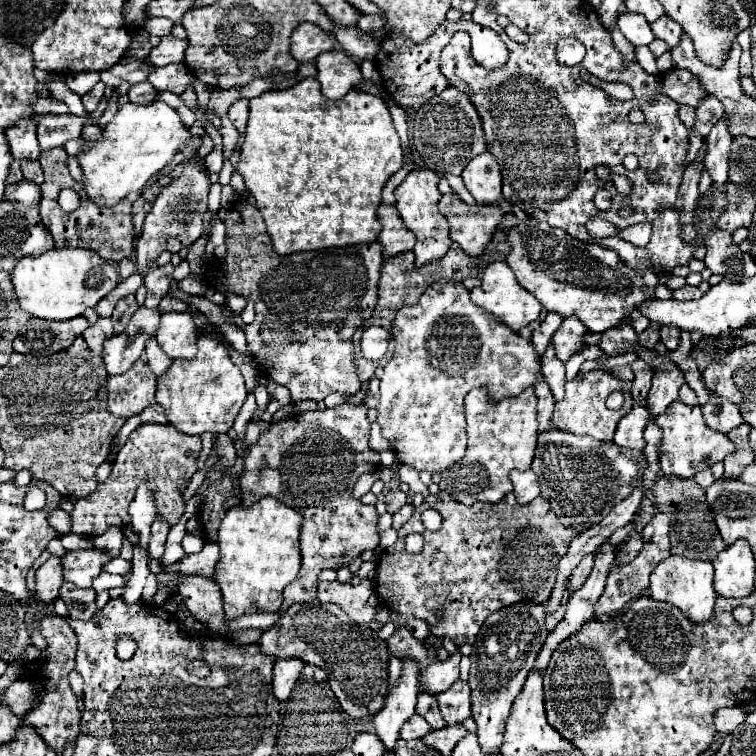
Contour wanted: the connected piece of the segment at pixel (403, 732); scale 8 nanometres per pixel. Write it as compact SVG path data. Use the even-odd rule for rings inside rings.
M412 715L400 729L400 737L402 739L418 739L424 737L430 731L430 725L426 723L426 719L422 719L420 715Z

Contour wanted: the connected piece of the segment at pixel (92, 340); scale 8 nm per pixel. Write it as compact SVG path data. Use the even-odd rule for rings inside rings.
M100 317L96 323L92 323L84 333L84 341L88 343L88 347L96 353L96 355L102 355L102 345L104 341L114 335L114 329L112 329L112 319L110 317Z

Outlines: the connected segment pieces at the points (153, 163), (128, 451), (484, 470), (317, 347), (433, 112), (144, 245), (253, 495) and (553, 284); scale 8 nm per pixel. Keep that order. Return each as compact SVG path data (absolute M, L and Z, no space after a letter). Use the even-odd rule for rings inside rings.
M164 101L138 105L138 137L136 137L136 111L130 103L130 113L118 113L112 123L104 127L104 137L96 143L86 141L84 153L78 157L84 171L84 189L88 197L100 205L116 205L132 191L140 191L152 175L162 171L182 147L192 145L192 127L186 127Z
M142 423L136 431L130 433L124 447L118 451L114 467L110 477L98 485L94 493L88 497L82 497L74 503L74 509L70 513L70 531L78 535L100 535L110 525L126 527L130 523L128 505L134 497L134 491L140 481L150 481L150 491L154 493L156 505L160 505L158 515L166 517L170 525L176 525L182 517L186 503L182 499L180 487L190 481L190 477L196 473L196 457L202 449L200 437L184 435L182 431L176 431L170 425L158 425L158 423Z
M534 387L524 389L518 397L502 399L498 403L486 401L484 389L472 389L464 399L464 415L468 423L468 449L460 463L456 463L448 475L442 471L440 489L450 493L452 499L472 505L476 501L498 503L506 493L512 491L508 479L512 469L530 469L536 449L536 395Z
M236 201L224 219L226 225L226 257L212 273L216 277L216 287L244 297L246 301L258 303L255 319L244 325L248 353L256 361L256 367L292 393L292 403L304 399L322 401L330 393L354 395L362 389L362 381L356 373L356 353L352 337L354 333L372 317L378 299L378 281L382 269L382 245L352 245L342 249L322 249L292 253L280 257L270 243L260 211L248 201Z
M448 87L424 103L412 121L412 147L420 157L420 163L434 173L462 175L462 169L480 153L486 153L486 139L482 119L476 105L466 93L456 87Z
M186 167L178 179L164 187L164 191L156 197L152 211L146 215L142 233L136 239L134 261L138 271L148 271L162 251L178 253L180 249L190 247L202 235L202 213L208 209L208 189L210 181L204 167L202 171L198 167Z
M342 403L336 407L328 407L324 411L308 411L296 413L284 421L272 423L270 429L262 431L258 441L246 445L244 441L244 471L240 473L240 487L242 487L242 503L254 505L262 497L280 499L284 505L294 507L302 517L300 529L300 551L302 551L302 567L298 577L284 589L284 599L288 603L306 603L316 599L316 585L318 573L322 569L340 569L348 565L354 557L358 557L366 549L376 549L378 545L378 513L376 507L364 505L352 497L352 489L360 475L374 473L380 467L380 455L370 449L370 421L366 417L368 407L364 403L352 405Z
M522 223L512 227L506 241L510 245L506 263L514 271L518 283L538 297L546 311L554 311L560 317L574 315L594 333L618 327L624 317L630 317L642 299L656 295L656 285L660 281L658 275L650 271L646 271L644 277L634 275L614 251L596 243L578 241L566 231L554 229L546 223L538 223L536 227Z

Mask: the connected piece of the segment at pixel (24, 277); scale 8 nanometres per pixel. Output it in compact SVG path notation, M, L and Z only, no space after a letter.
M54 247L38 257L22 257L12 271L12 283L22 311L40 319L66 321L82 315L110 293L118 285L118 271L92 249Z

